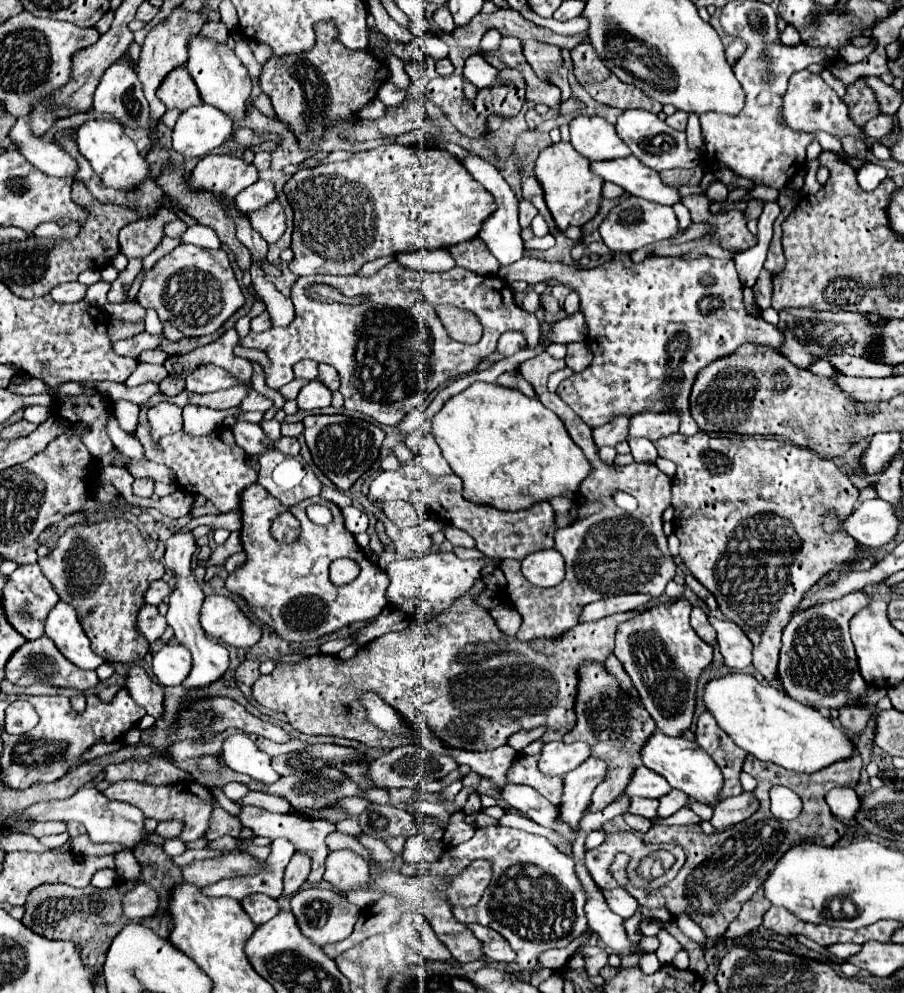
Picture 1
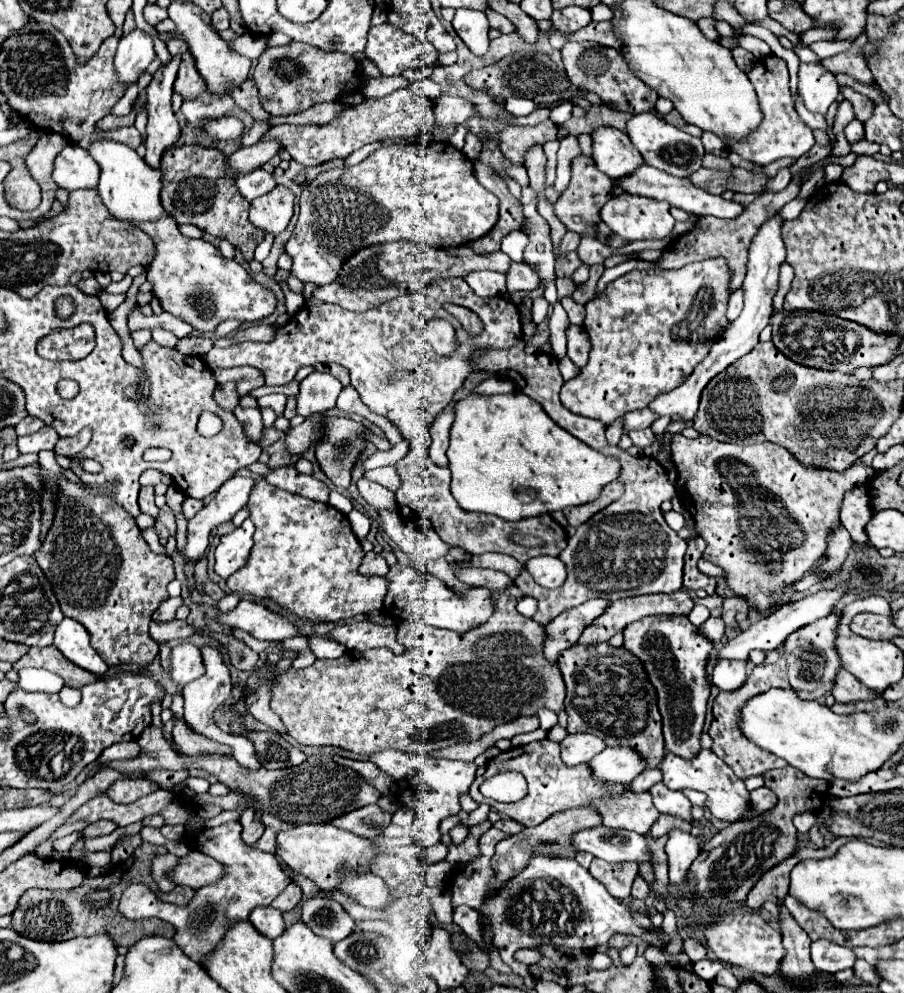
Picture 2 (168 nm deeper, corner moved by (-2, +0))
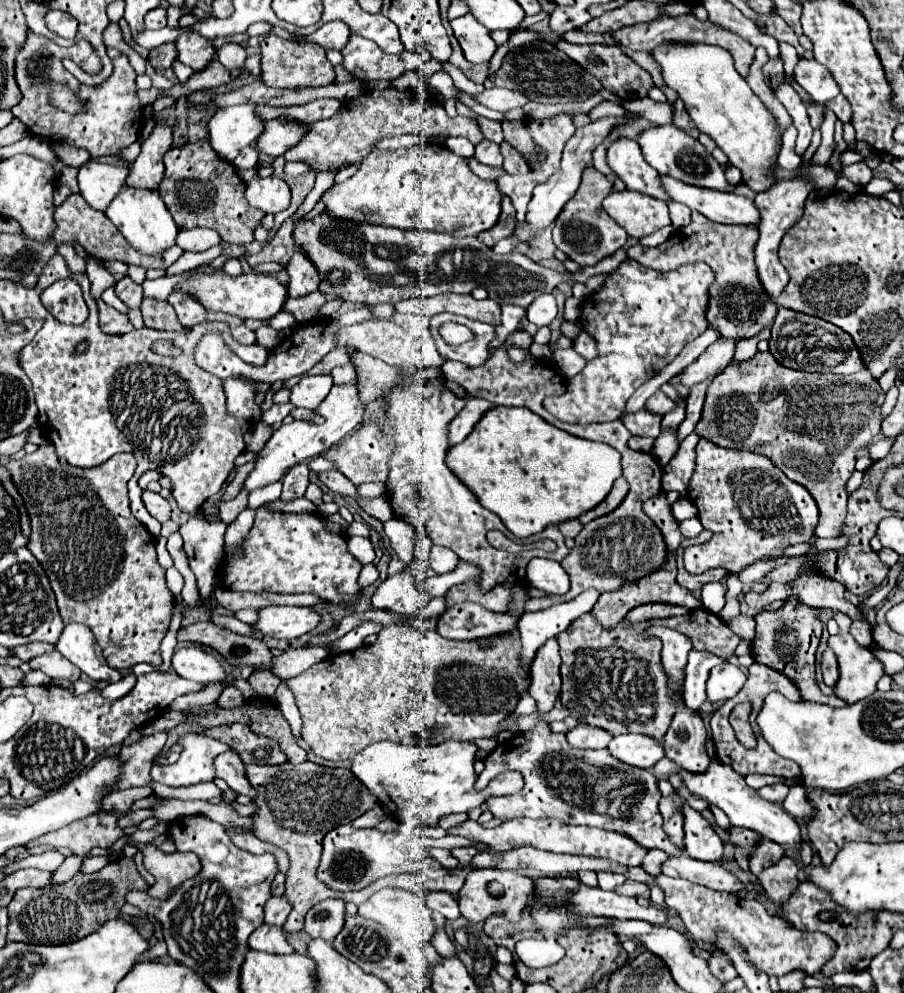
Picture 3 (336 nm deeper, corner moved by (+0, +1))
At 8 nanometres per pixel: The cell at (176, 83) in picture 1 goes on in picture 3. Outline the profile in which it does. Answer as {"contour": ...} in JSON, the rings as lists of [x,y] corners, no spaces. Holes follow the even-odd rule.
{"contour":[[[190,27],[182,31],[182,35],[176,39],[176,45],[178,45],[178,59],[184,65],[192,67],[194,71],[204,69],[214,55],[212,41],[202,37],[198,31],[192,31]]]}

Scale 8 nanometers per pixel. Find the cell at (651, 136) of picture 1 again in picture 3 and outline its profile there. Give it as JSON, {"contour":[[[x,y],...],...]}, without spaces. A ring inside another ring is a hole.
{"contour":[[[672,123],[646,129],[638,137],[638,145],[642,147],[646,163],[652,165],[660,175],[670,175],[670,177],[674,177],[682,183],[712,189],[712,191],[722,191],[722,193],[732,193],[734,191],[734,185],[730,185],[726,181],[722,165],[704,149],[704,145],[698,139],[692,139],[688,133],[674,127]]]}

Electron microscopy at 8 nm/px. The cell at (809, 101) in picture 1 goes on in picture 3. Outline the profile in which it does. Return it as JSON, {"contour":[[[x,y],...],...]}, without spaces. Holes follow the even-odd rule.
{"contour":[[[800,59],[794,71],[794,77],[798,85],[816,101],[816,103],[826,103],[834,99],[840,93],[838,83],[834,83],[832,73],[818,63],[816,59]]]}

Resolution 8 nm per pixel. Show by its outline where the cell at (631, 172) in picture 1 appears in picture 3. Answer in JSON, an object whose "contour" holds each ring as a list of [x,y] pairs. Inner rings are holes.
{"contour":[[[668,175],[662,177],[662,185],[666,193],[678,201],[688,205],[690,209],[706,215],[714,223],[728,223],[728,225],[758,225],[760,211],[754,199],[742,195],[722,195],[718,191],[706,191],[702,187],[690,187],[670,179]]]}

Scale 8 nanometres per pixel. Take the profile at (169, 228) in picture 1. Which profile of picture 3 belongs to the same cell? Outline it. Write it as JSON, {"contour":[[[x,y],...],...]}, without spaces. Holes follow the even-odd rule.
{"contour":[[[186,229],[178,235],[178,247],[182,251],[206,251],[218,245],[222,239],[214,229]]]}

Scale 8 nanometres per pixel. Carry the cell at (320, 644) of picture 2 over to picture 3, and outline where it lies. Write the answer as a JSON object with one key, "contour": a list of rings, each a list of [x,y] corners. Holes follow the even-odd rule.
{"contour":[[[266,607],[260,609],[256,627],[276,639],[298,639],[318,627],[320,615],[308,607]]]}

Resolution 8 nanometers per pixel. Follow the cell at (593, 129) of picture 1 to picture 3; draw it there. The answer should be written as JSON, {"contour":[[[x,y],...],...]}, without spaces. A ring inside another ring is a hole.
{"contour":[[[618,139],[616,143],[612,143],[608,149],[608,165],[630,191],[670,201],[668,193],[662,189],[660,175],[644,161],[640,145],[636,141]]]}

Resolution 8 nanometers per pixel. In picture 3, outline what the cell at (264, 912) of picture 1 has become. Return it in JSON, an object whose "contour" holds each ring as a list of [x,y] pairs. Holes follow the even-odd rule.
{"contour":[[[260,925],[252,935],[250,935],[250,947],[254,951],[264,951],[264,953],[274,953],[274,955],[290,955],[294,953],[292,945],[288,943],[286,935],[278,927],[266,927]]]}

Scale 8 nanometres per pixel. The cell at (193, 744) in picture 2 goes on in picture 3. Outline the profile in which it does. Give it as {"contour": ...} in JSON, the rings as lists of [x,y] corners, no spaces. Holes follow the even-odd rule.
{"contour":[[[226,751],[218,755],[218,761],[214,761],[214,767],[216,767],[216,777],[224,779],[230,789],[234,789],[240,795],[248,795],[250,799],[258,797],[256,789],[250,787],[244,763],[238,759],[234,751]]]}

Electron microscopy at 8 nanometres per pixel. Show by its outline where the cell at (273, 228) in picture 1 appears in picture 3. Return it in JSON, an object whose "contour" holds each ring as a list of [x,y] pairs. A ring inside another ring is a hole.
{"contour":[[[254,177],[246,183],[246,199],[264,213],[280,213],[290,205],[290,187],[280,177]]]}

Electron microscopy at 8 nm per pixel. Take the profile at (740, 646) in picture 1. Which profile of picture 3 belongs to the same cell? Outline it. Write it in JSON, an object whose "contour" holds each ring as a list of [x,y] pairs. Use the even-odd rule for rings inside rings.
{"contour":[[[720,663],[710,671],[706,681],[706,699],[710,703],[724,703],[732,699],[744,685],[746,675],[732,663]]]}

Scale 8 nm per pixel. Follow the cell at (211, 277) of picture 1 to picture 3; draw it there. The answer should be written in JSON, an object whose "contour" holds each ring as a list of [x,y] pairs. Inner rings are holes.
{"contour":[[[218,269],[214,275],[202,275],[196,273],[192,277],[186,277],[180,283],[180,289],[194,295],[202,305],[206,305],[210,311],[224,311],[238,315],[242,319],[272,319],[282,311],[282,305],[286,303],[286,285],[282,285],[274,275],[264,273],[248,273],[240,277],[230,277],[222,269]]]}

